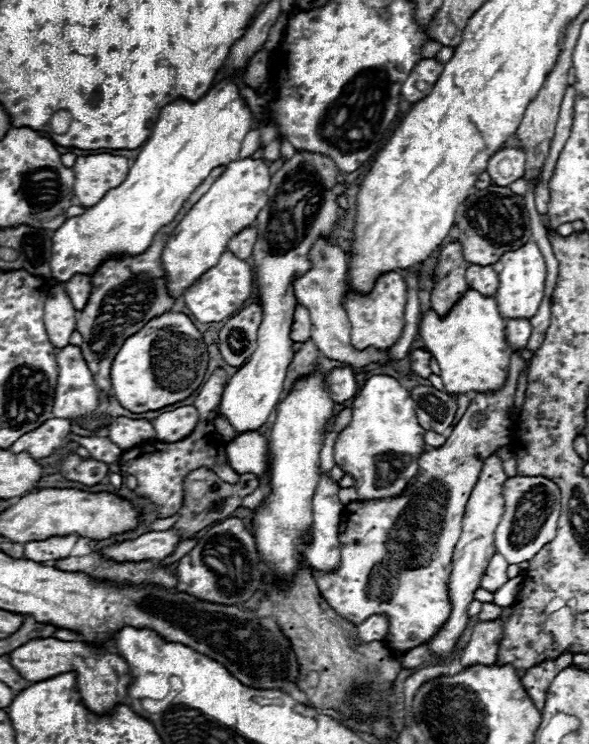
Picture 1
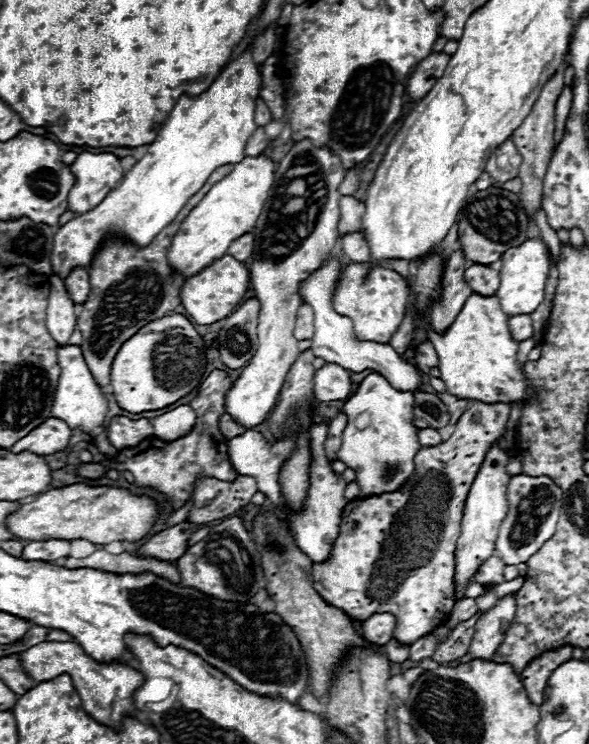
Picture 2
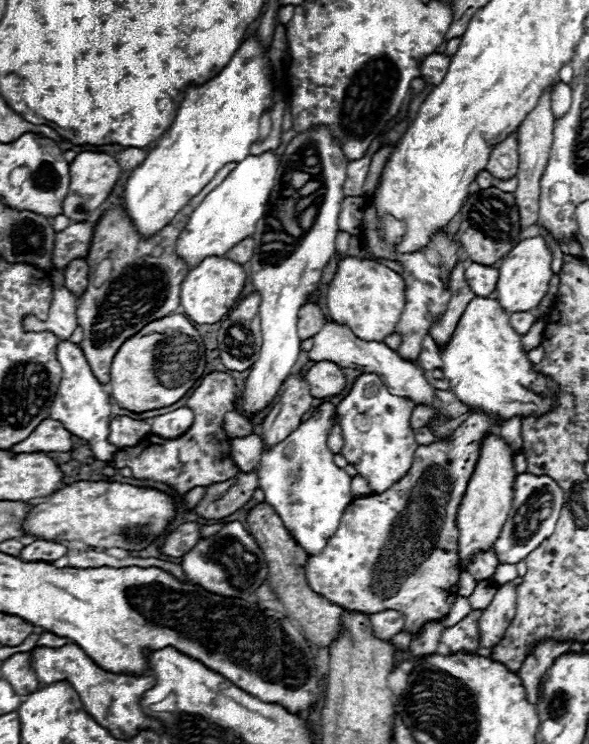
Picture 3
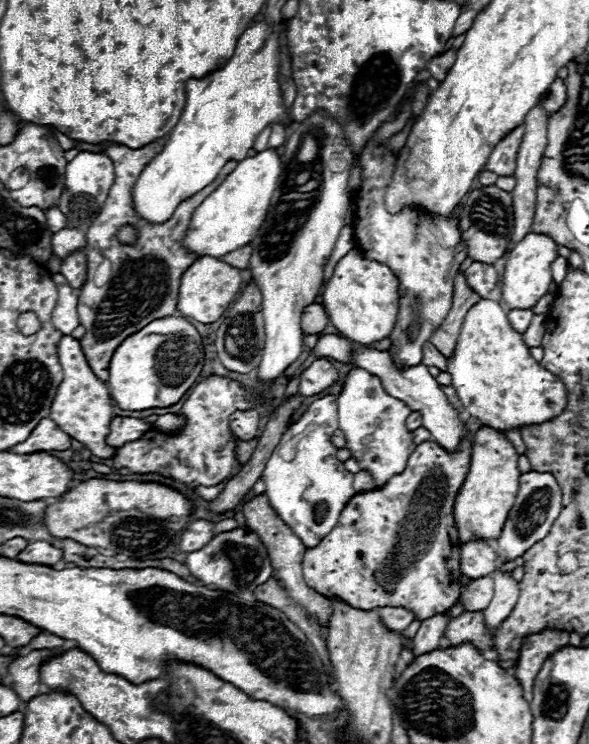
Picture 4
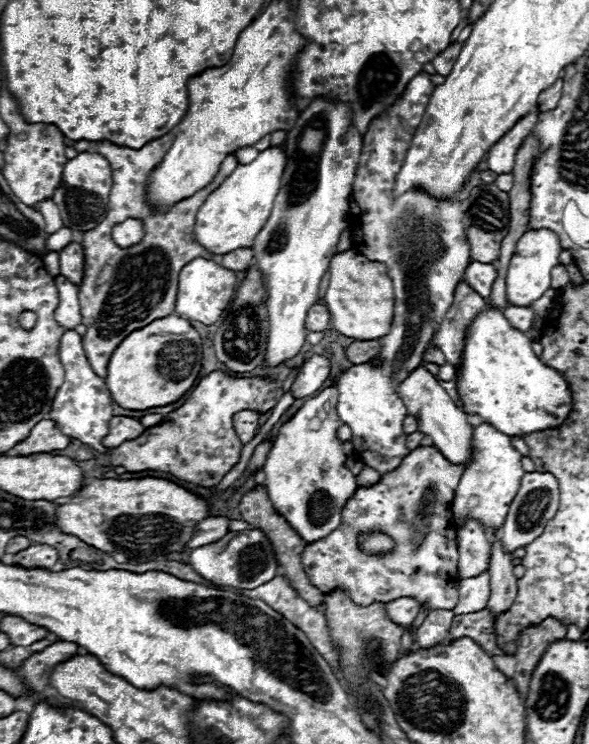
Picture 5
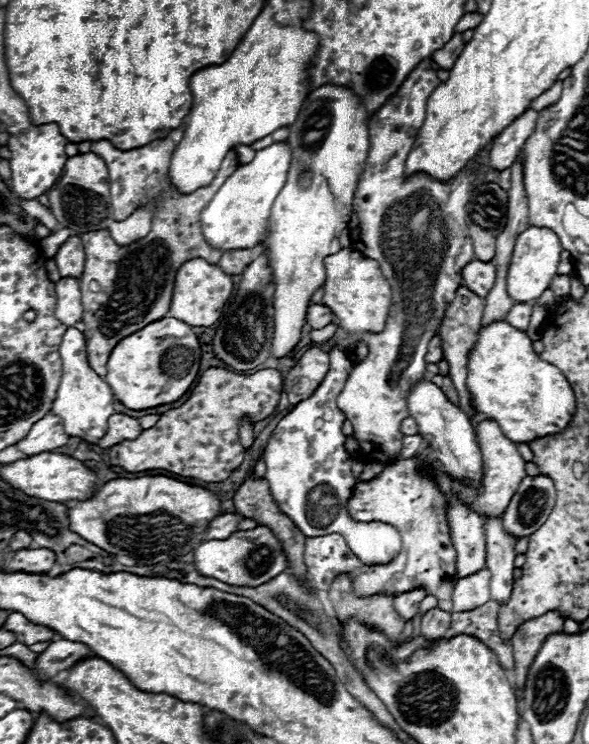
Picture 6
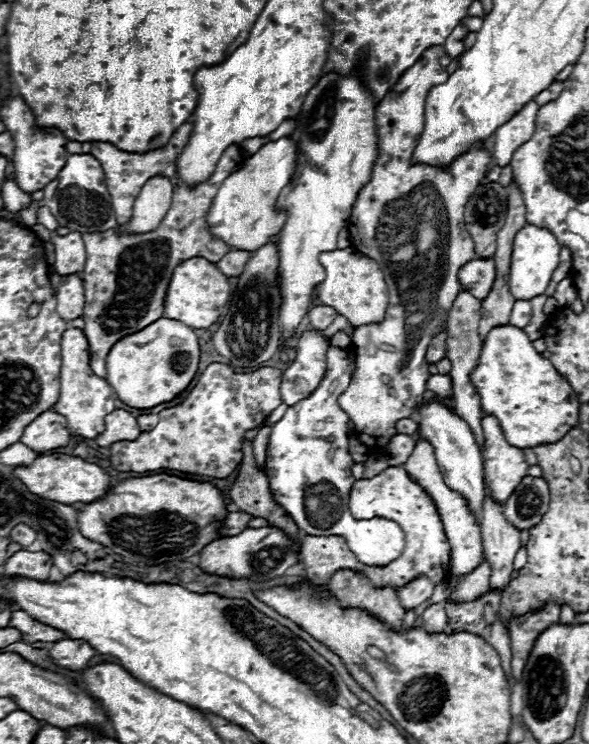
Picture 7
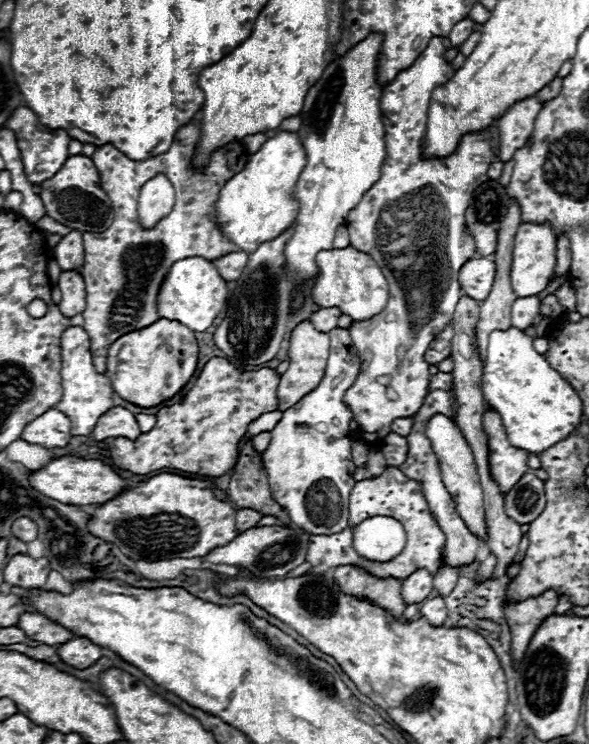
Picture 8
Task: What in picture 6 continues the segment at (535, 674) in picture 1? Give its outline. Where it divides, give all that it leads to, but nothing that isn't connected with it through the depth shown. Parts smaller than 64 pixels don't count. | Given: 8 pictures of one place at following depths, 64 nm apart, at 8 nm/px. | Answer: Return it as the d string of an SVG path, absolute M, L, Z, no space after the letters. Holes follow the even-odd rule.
M548 612L536 620L530 620L518 628L510 640L514 650L514 668L516 668L516 686L524 690L528 668L534 662L542 642L548 634L564 632L564 618L558 612Z

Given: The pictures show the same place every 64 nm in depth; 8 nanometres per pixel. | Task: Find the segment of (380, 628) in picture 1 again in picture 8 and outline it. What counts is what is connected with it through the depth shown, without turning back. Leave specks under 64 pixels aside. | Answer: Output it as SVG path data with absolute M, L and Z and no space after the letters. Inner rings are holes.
M416 570L402 582L402 598L406 604L420 604L432 592L432 576L428 570Z

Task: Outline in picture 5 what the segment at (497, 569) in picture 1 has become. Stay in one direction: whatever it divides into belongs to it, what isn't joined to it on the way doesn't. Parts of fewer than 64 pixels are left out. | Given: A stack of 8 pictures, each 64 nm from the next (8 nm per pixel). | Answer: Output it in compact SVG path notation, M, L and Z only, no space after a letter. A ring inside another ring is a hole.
M468 520L462 530L458 528L456 542L458 542L458 554L460 554L460 560L458 560L460 578L472 578L488 570L490 542L488 542L488 534L478 522Z

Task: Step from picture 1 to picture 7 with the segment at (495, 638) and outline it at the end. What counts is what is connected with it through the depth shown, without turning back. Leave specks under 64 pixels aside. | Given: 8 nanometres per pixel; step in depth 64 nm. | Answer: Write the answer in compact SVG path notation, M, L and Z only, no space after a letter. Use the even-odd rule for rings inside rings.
M486 496L482 518L482 540L484 540L484 558L492 568L490 590L506 590L514 572L514 556L520 548L520 530L506 522L502 508Z

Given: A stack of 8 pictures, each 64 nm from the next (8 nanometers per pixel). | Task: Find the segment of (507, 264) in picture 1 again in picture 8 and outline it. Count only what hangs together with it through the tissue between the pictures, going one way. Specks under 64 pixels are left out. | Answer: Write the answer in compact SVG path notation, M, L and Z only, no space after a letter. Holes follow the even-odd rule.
M520 224L516 238L514 238L514 256L512 256L512 270L510 282L512 290L518 298L536 296L546 290L548 282L552 280L556 266L556 232L548 224Z

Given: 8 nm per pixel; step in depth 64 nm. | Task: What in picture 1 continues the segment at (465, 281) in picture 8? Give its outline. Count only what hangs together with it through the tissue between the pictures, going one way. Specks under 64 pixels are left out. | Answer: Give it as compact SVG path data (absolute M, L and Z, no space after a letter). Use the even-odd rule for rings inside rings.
M470 266L466 270L466 282L472 290L484 296L494 296L498 288L498 274L490 266Z

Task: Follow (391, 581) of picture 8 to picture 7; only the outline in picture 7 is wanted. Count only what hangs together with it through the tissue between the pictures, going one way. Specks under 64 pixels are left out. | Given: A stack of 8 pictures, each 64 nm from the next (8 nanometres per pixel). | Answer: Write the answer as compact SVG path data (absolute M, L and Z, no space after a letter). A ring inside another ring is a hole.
M338 570L330 582L332 596L344 608L364 608L386 622L392 630L402 628L404 610L394 588L372 588L372 584L354 570Z

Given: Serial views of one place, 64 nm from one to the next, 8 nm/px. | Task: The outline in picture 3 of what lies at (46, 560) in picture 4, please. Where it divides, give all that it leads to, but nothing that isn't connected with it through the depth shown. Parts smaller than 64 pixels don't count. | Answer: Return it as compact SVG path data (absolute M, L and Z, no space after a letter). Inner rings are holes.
M34 540L32 544L24 546L20 552L20 560L24 562L54 562L68 554L68 548L62 542L52 540Z

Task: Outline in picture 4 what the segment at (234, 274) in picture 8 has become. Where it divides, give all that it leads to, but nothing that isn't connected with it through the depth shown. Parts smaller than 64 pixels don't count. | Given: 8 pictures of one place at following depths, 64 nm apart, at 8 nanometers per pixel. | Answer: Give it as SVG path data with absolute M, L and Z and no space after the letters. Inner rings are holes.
M248 244L248 246L242 246L242 248L236 248L236 250L232 250L232 252L228 252L222 260L224 262L228 262L228 264L232 264L232 266L236 266L236 268L240 268L240 270L244 270L244 268L248 268L250 266L250 258L252 258L252 244Z

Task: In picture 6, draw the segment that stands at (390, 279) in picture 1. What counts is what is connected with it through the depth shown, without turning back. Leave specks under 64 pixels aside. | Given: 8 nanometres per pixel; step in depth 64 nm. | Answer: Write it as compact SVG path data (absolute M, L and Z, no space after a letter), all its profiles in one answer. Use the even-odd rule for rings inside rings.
M342 248L336 254L326 256L326 284L324 284L324 304L336 316L336 322L348 334L360 332L382 332L386 326L388 310L392 304L392 288L384 278L380 264L366 258L354 248Z

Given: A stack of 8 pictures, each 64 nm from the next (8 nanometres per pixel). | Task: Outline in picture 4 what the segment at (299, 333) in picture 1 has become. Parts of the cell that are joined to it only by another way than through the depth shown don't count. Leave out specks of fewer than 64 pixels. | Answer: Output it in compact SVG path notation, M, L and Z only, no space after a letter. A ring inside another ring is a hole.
M312 304L312 306L306 306L304 308L304 314L302 314L302 334L308 336L308 334L320 334L328 324L328 314L324 310L324 306L320 304Z

